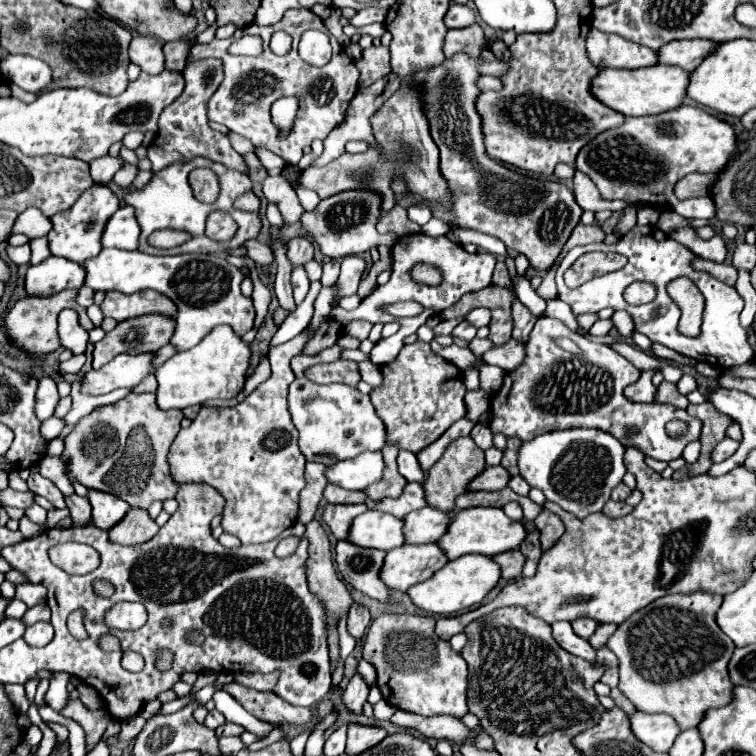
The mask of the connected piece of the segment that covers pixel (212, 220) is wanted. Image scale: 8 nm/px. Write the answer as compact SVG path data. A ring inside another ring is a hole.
M212 211L206 221L206 233L214 241L230 241L236 235L236 221L230 217L230 213L224 211Z

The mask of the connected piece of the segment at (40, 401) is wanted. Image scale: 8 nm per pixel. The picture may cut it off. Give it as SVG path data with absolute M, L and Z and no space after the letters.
M48 377L40 379L40 385L38 385L38 391L36 391L36 415L46 421L54 415L54 409L60 401L60 395L58 395L58 389L56 389L56 383Z

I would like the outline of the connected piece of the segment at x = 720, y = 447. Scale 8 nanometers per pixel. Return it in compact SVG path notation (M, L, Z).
M724 437L724 441L720 441L720 443L716 445L714 453L712 453L712 459L714 459L714 463L718 463L718 461L724 461L724 459L728 459L730 455L734 455L734 453L736 453L736 449L738 449L738 445L740 445L740 441L736 441L736 439L730 439L730 437Z

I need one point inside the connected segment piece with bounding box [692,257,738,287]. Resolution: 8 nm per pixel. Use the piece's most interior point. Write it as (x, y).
(727, 273)

